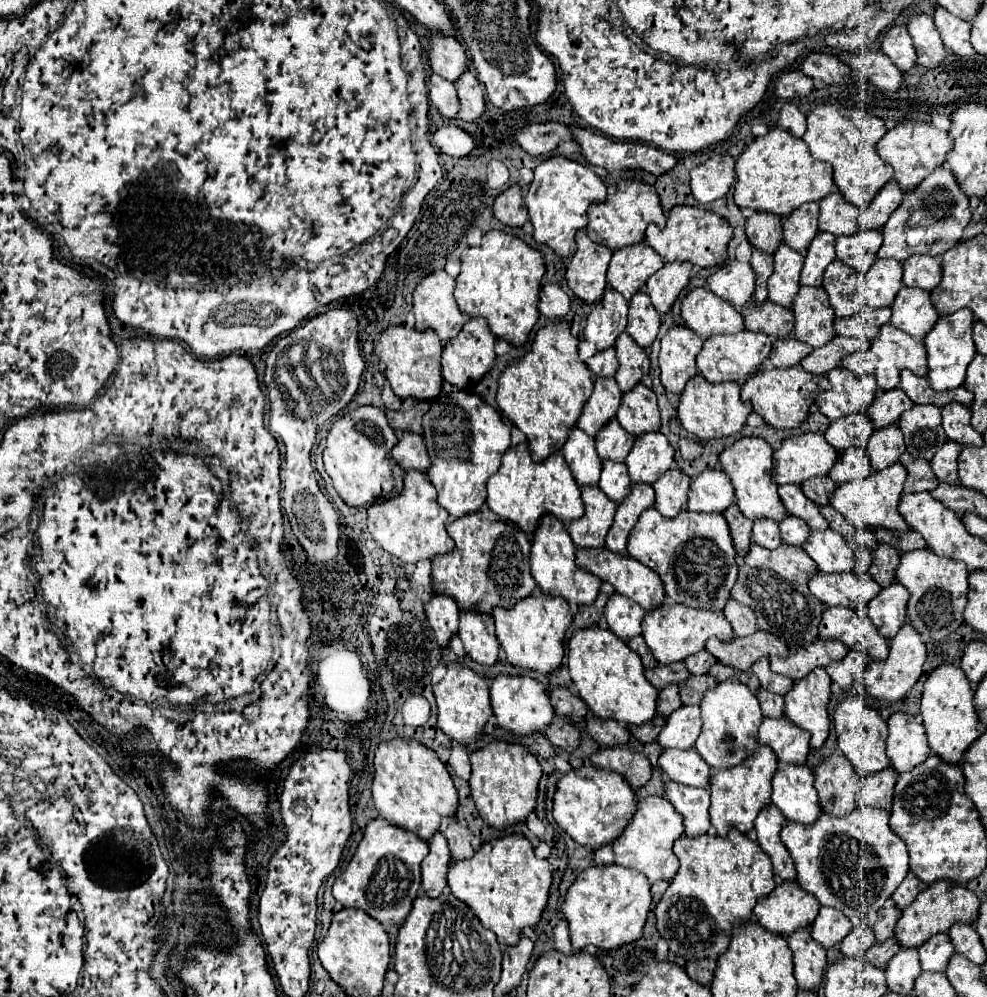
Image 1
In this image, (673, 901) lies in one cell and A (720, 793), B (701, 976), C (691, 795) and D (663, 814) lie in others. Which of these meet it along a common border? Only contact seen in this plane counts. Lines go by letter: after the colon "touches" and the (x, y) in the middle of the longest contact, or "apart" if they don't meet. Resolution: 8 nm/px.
A: touches (729, 831)
B: touches (703, 958)
C: touches (694, 837)
D: touches (676, 857)

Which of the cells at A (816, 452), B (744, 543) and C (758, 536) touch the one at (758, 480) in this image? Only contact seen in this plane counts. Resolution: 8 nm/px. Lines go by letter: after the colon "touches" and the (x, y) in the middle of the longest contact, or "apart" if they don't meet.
A: touches (772, 470)
B: touches (742, 512)
C: touches (767, 518)

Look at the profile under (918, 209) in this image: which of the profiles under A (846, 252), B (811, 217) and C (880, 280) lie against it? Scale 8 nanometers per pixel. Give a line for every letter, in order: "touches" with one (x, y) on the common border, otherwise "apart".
A: touches (880, 244)
B: apart
C: touches (890, 258)

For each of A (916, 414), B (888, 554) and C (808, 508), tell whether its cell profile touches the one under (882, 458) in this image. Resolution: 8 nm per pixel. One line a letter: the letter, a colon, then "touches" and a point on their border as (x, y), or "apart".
A: touches (903, 437)
B: apart
C: apart

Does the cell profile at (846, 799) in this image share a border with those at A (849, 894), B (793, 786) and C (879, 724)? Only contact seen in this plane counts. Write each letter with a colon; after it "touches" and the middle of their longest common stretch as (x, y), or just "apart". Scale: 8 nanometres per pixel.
A: touches (836, 816)
B: touches (816, 791)
C: touches (850, 764)

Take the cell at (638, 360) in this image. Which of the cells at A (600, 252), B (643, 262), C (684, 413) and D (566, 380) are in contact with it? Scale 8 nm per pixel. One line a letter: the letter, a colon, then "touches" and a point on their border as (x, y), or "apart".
A: apart
B: apart
C: apart
D: apart

